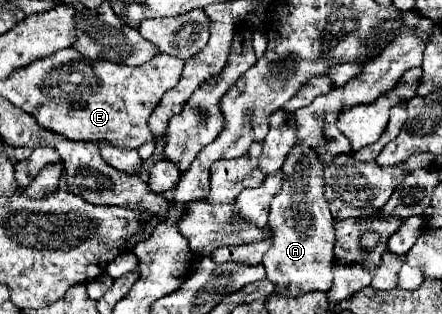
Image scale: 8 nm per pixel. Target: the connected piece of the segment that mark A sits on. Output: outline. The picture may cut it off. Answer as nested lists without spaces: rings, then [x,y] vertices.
[[[413,34],[399,36],[393,40],[381,54],[371,58],[363,70],[353,76],[345,86],[331,90],[325,96],[315,98],[309,106],[297,110],[293,114],[297,144],[287,154],[281,174],[283,184],[281,190],[271,200],[269,210],[269,228],[273,232],[273,246],[263,258],[263,266],[267,270],[267,278],[277,286],[275,292],[285,296],[299,296],[303,292],[329,290],[331,262],[333,262],[333,242],[335,242],[335,226],[333,216],[329,214],[329,206],[323,196],[323,162],[317,154],[317,148],[325,146],[325,116],[339,114],[345,108],[359,104],[373,104],[381,94],[393,90],[403,76],[413,66],[421,66],[425,44]]]

